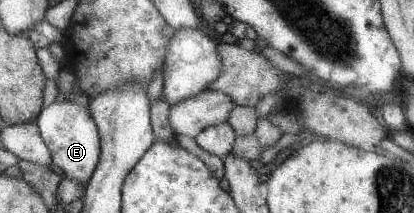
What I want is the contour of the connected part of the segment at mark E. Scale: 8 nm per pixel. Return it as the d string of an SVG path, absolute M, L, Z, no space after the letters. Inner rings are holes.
M64 100L62 103L53 102L48 107L44 107L37 117L42 139L50 149L54 165L62 169L63 176L84 185L88 185L101 154L98 126L89 113L86 107Z

